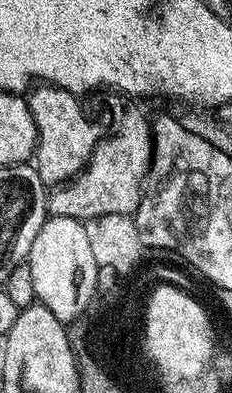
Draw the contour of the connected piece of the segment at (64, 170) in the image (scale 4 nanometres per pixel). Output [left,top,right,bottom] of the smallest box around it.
[28,84,100,188]

